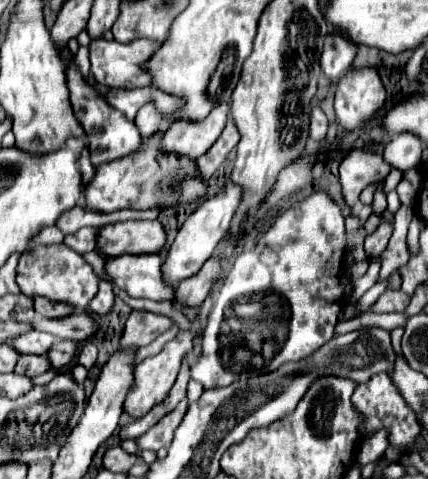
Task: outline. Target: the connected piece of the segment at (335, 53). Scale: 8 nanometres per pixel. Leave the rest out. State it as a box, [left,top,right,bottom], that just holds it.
[320,34,356,82]

